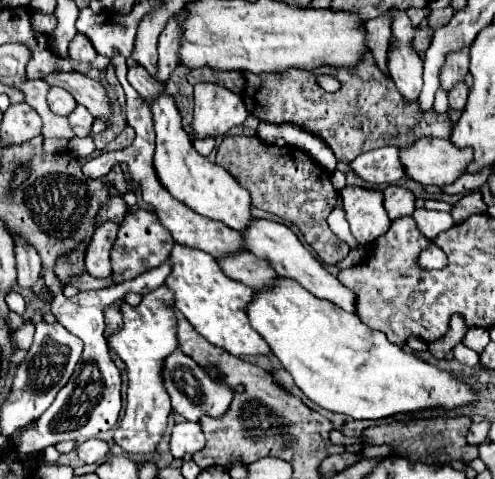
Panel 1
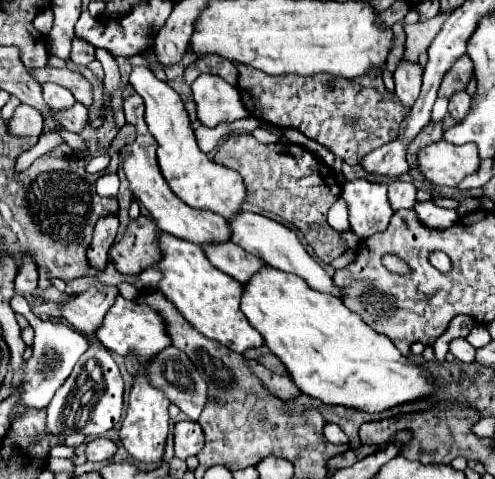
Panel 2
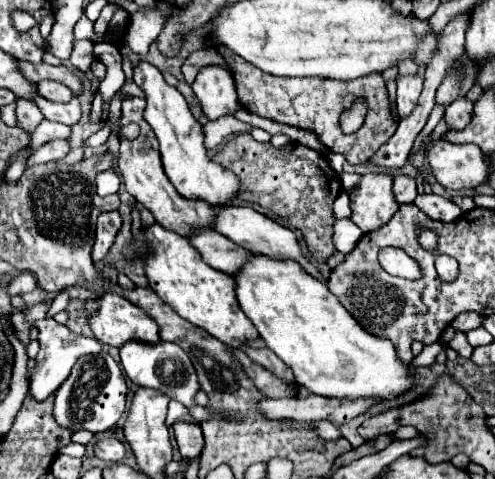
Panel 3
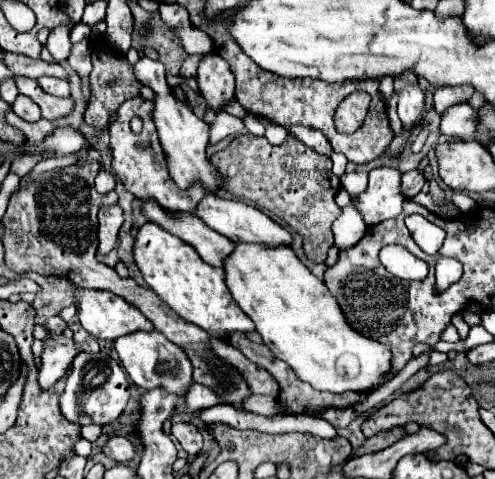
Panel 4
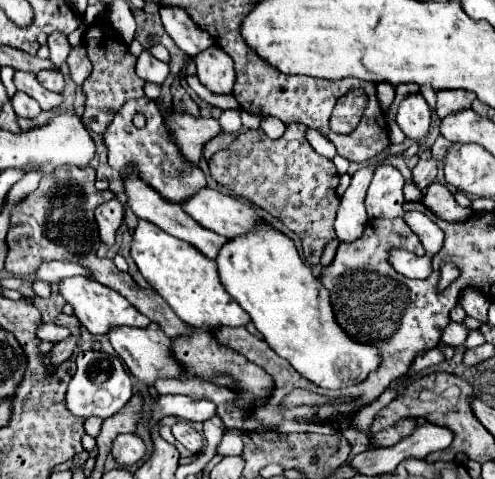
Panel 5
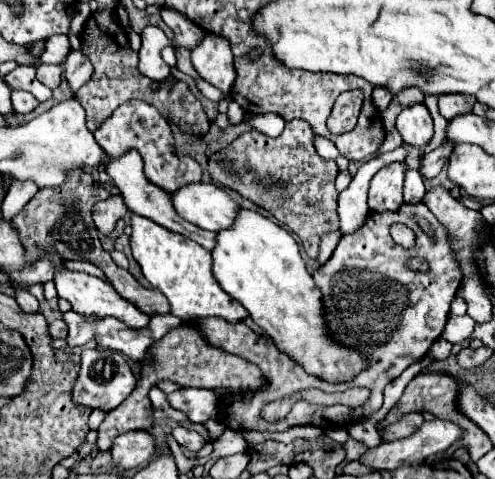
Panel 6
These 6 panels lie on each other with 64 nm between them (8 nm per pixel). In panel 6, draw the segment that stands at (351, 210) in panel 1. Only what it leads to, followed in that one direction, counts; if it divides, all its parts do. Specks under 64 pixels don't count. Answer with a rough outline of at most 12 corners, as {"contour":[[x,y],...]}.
{"contour":[[392,162],[374,174],[370,210],[402,206],[406,162]]}

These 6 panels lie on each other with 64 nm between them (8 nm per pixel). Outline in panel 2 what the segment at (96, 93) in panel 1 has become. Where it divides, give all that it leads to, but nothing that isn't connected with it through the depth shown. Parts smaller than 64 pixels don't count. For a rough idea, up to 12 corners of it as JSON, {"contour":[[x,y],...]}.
{"contour":[[38,68],[30,74],[42,82],[68,88],[78,102],[90,106],[90,82],[68,68]]}

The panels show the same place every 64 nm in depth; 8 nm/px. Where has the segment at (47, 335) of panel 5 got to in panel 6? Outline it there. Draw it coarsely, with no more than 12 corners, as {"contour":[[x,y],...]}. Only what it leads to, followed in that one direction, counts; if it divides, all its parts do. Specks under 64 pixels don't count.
{"contour":[[62,319],[48,325],[54,339],[66,339],[68,327]]}

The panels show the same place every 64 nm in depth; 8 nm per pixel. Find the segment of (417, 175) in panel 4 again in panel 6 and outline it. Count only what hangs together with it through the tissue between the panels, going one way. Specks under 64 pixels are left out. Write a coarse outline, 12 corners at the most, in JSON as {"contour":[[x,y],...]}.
{"contour":[[452,140],[424,154],[422,176],[434,178],[448,162]]}

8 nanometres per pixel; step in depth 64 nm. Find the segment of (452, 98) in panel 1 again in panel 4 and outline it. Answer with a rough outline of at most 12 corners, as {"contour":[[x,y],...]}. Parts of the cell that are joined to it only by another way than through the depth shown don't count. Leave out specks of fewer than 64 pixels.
{"contour":[[456,104],[442,114],[440,132],[476,140],[478,114]]}

